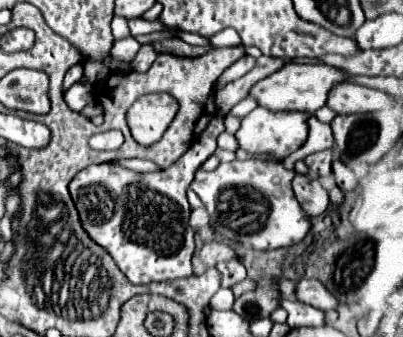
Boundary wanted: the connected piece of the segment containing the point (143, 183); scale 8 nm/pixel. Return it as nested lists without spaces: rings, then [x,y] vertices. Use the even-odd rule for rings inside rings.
[[[216,114],[208,128],[200,134],[189,150],[182,158],[160,172],[152,174],[140,174],[134,170],[128,170],[120,164],[108,162],[108,164],[94,164],[84,170],[80,170],[74,180],[70,182],[68,190],[74,200],[74,206],[78,210],[78,216],[82,220],[82,228],[86,228],[88,236],[114,258],[118,268],[124,272],[124,276],[132,284],[150,284],[150,282],[168,282],[176,278],[188,278],[194,274],[192,270],[192,256],[194,256],[194,230],[188,224],[190,218],[190,204],[186,200],[186,190],[190,182],[194,180],[194,172],[212,156],[216,150],[214,142],[224,132],[224,114]]]

